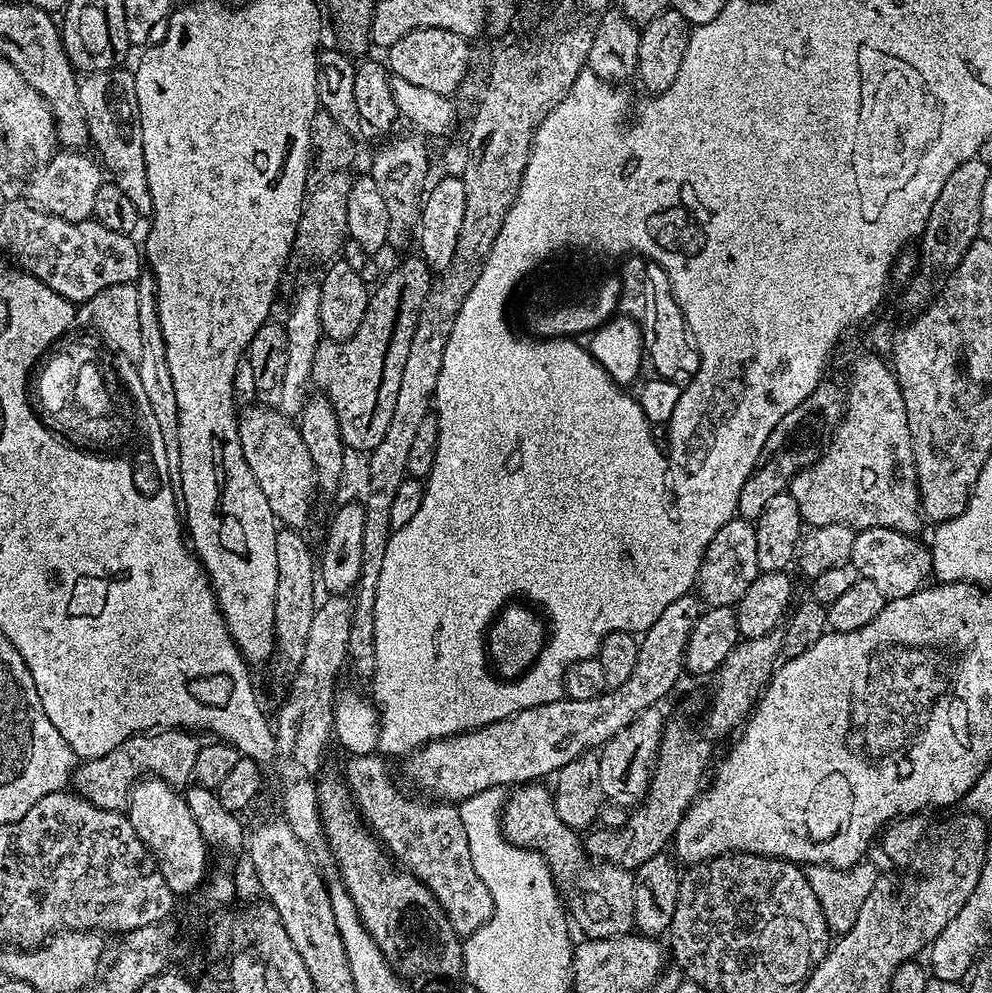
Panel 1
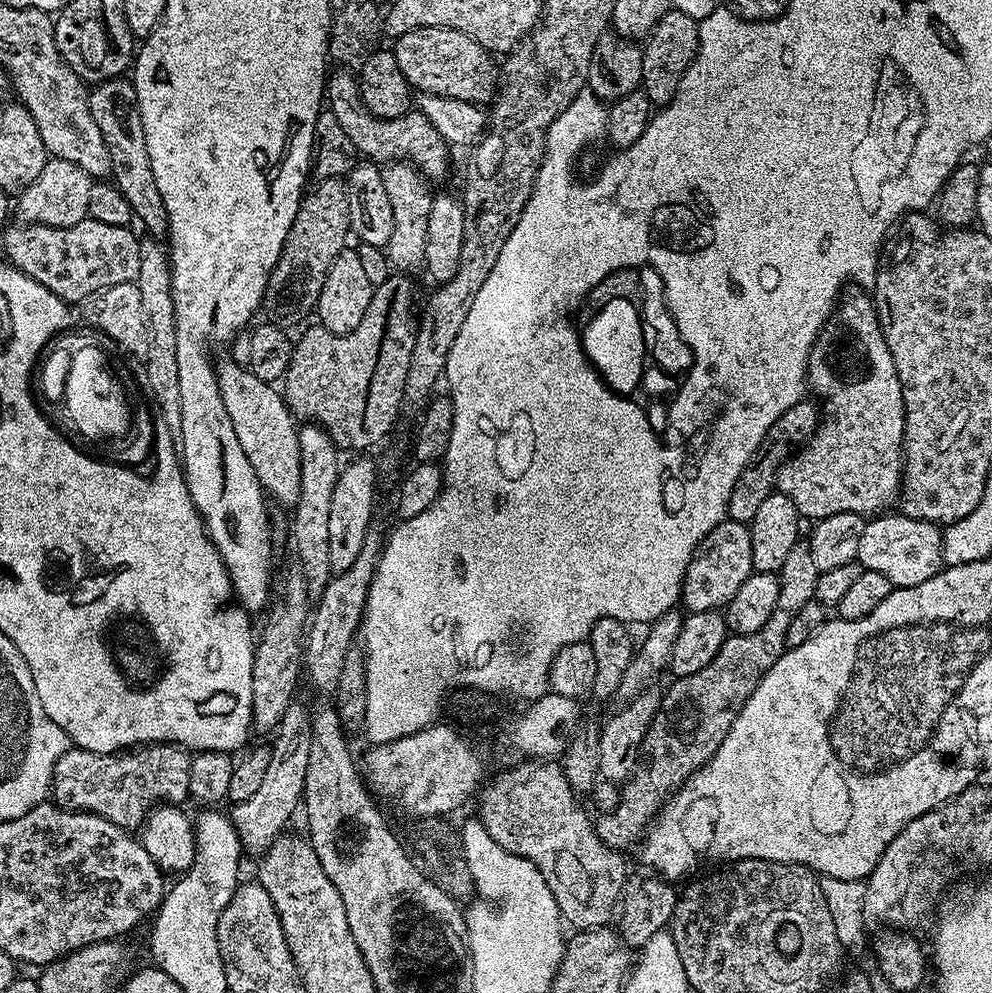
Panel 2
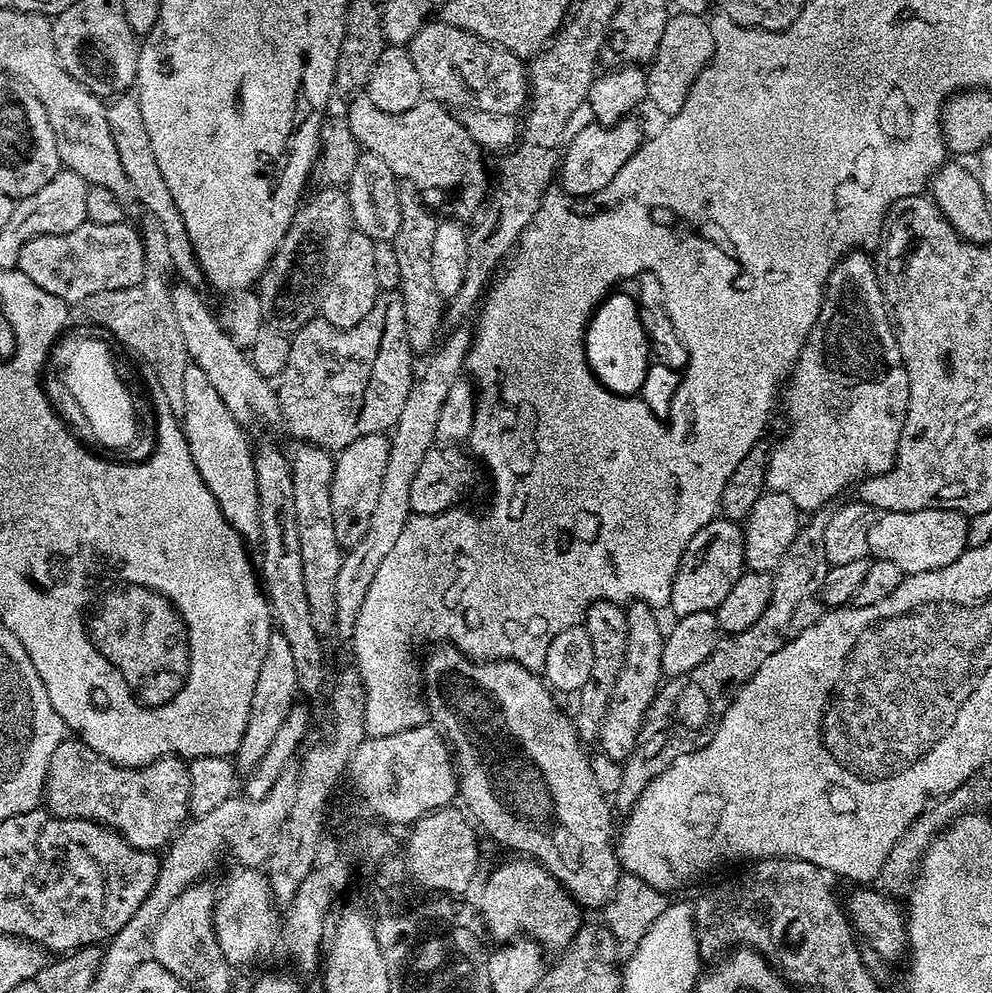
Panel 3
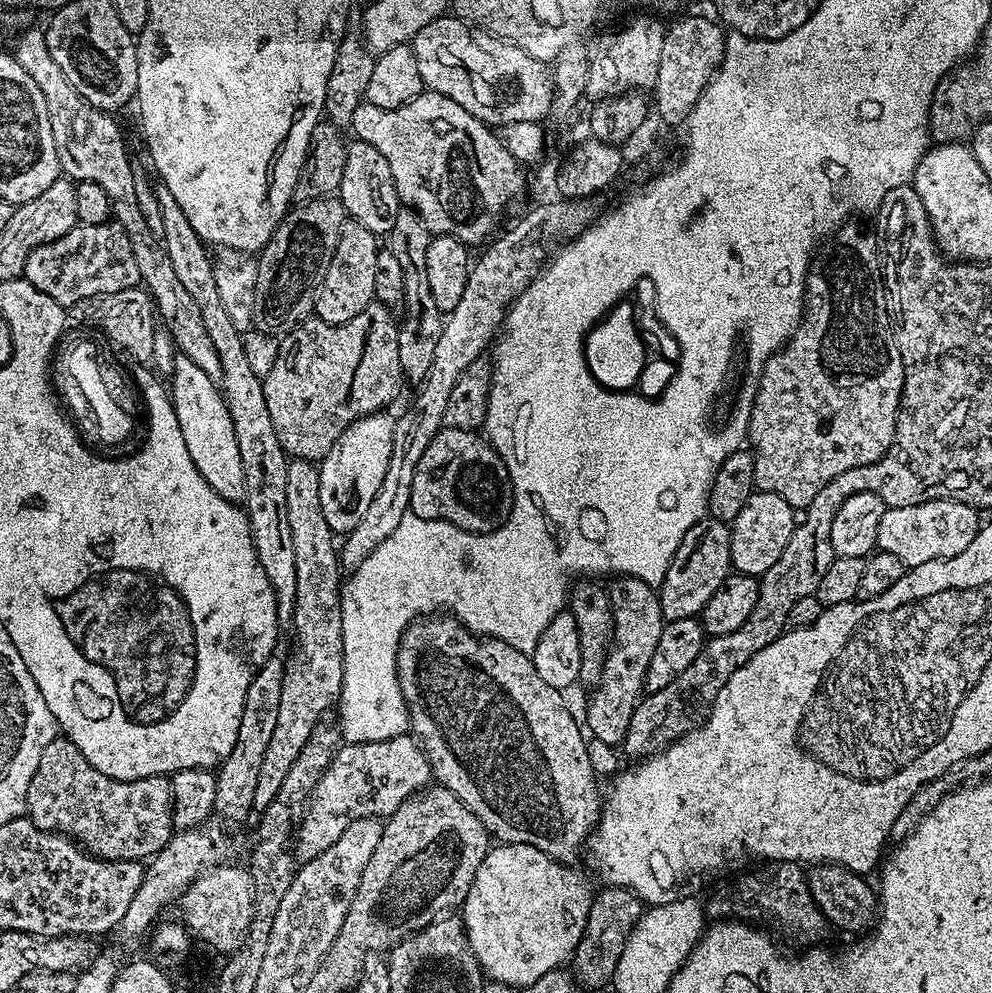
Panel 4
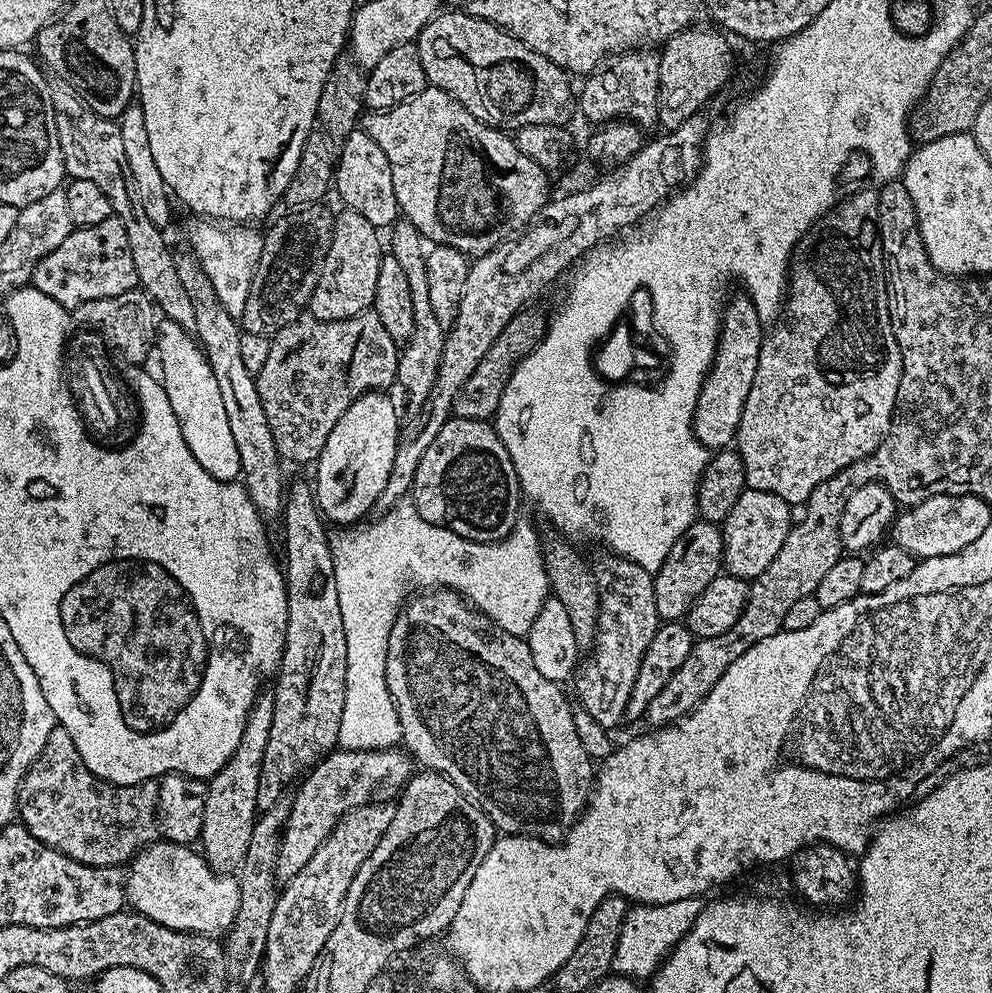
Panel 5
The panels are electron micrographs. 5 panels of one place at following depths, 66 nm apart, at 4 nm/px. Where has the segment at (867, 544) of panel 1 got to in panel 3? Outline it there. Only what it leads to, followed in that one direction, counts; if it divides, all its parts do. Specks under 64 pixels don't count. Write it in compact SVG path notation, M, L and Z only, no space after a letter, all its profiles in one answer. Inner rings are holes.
M927 508L913 512L881 511L870 526L868 551L877 560L894 562L902 574L929 572L950 566L963 554L970 527L969 517L948 508Z

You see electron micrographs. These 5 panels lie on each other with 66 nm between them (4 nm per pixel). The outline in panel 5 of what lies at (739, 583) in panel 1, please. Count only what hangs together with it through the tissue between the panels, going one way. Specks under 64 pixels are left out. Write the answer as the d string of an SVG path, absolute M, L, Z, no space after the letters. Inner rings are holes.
M697 519L684 531L682 538L678 538L678 542L674 542L670 554L666 554L666 562L662 562L660 569L654 573L652 581L654 586L654 606L658 606L661 621L683 621L692 607L696 605L696 600L702 594L702 590L706 590L706 586L710 586L710 582L714 582L714 578L721 575L723 567L724 533L721 525L711 524L709 520Z

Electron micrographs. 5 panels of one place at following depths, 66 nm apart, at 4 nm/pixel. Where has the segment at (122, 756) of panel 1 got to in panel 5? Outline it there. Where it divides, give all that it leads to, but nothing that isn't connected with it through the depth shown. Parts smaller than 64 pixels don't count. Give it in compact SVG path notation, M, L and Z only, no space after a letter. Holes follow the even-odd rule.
M57 726L50 730L50 738L46 738L46 746L42 746L42 754L26 770L20 783L16 810L19 823L38 842L74 858L74 862L82 862L91 868L111 868L124 866L132 857L157 839L156 803L158 790L156 784L145 782L143 784L107 784L99 780L93 772L82 762L82 754L78 754L78 746L74 746L74 738L65 728Z

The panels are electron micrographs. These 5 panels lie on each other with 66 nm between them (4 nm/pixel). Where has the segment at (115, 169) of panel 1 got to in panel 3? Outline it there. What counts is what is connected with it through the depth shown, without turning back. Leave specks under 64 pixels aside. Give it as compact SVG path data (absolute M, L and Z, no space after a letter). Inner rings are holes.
M121 94L111 97L104 109L104 117L110 126L110 135L114 138L114 147L118 150L118 159L122 162L122 171L126 174L126 182L130 184L134 200L137 200L144 207L143 211L147 215L155 218L160 227L160 232L166 234L167 249L170 250L170 262L172 263L171 271L176 276L177 274L180 275L179 279L183 283L193 286L199 285L202 280L199 259L192 249L190 236L186 234L186 226L182 222L182 215L178 214L176 199L170 194L170 190L166 186L166 180L162 178L162 172L158 170L158 162L154 158L154 150L150 150L150 136L146 134L146 122L142 122L142 110L139 102L136 101L135 95Z

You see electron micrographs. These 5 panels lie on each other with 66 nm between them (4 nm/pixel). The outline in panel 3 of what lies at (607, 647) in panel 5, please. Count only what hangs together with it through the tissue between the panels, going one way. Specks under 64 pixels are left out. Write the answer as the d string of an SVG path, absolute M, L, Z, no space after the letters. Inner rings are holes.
M633 602L627 605L628 641L624 654L624 668L621 669L608 699L604 717L600 719L598 748L601 753L612 760L623 762L634 748L638 740L638 730L644 721L650 702L654 702L662 683L660 663L662 662L662 646L665 633L660 632L660 624L656 621L657 613L648 604Z

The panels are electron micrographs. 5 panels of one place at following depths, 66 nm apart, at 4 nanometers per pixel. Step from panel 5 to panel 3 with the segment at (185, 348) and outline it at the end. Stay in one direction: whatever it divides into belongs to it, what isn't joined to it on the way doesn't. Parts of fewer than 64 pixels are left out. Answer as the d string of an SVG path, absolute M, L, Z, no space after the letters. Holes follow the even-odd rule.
M192 382L186 383L185 402L182 413L182 427L192 461L200 481L208 488L209 494L220 508L225 520L240 533L241 537L257 531L257 494L256 479L250 448L244 441L241 425L226 410L226 402L218 398L214 386L201 383L195 388Z

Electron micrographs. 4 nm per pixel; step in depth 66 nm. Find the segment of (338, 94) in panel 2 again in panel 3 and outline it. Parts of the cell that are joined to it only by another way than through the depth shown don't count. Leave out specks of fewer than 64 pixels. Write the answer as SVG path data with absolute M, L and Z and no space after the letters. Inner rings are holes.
M366 94L353 95L349 100L352 101L348 104L346 119L350 126L350 134L354 134L356 143L364 152L372 152L378 158L382 158L382 162L390 166L397 181L408 180L410 187L417 188L420 191L419 199L429 209L435 210L441 217L451 218L456 222L471 221L481 211L490 191L490 176L488 180L484 160L480 157L482 149L473 138L470 138L470 134L463 128L459 119L448 113L451 111L445 105L438 100L422 98L414 106L410 106L410 110L402 114L390 114L378 110L378 106L374 106L374 102L370 102Z

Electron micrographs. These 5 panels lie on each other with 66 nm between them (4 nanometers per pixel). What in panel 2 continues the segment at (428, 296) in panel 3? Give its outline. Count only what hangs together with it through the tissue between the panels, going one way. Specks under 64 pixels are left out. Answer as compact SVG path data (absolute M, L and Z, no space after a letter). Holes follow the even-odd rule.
M410 162L389 163L381 169L381 172L386 196L394 213L393 233L390 234L390 242L386 249L388 262L397 273L413 274L412 272L424 268L427 223L432 209L433 193L428 190L423 173Z

